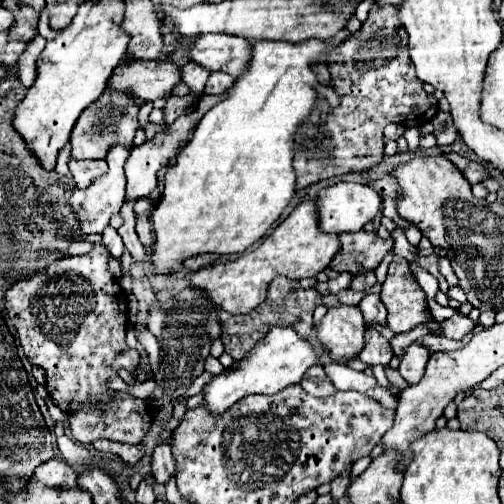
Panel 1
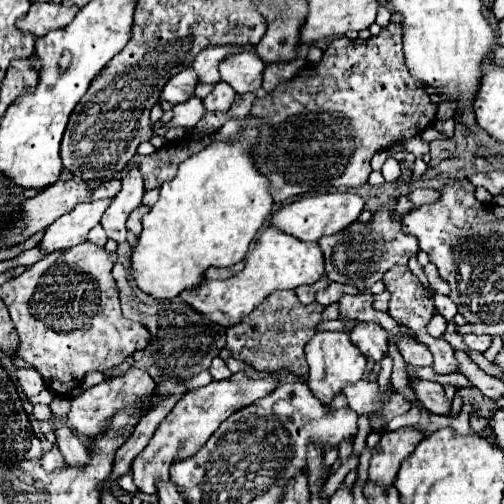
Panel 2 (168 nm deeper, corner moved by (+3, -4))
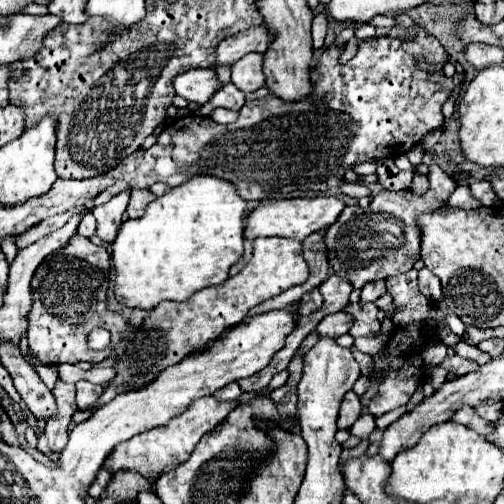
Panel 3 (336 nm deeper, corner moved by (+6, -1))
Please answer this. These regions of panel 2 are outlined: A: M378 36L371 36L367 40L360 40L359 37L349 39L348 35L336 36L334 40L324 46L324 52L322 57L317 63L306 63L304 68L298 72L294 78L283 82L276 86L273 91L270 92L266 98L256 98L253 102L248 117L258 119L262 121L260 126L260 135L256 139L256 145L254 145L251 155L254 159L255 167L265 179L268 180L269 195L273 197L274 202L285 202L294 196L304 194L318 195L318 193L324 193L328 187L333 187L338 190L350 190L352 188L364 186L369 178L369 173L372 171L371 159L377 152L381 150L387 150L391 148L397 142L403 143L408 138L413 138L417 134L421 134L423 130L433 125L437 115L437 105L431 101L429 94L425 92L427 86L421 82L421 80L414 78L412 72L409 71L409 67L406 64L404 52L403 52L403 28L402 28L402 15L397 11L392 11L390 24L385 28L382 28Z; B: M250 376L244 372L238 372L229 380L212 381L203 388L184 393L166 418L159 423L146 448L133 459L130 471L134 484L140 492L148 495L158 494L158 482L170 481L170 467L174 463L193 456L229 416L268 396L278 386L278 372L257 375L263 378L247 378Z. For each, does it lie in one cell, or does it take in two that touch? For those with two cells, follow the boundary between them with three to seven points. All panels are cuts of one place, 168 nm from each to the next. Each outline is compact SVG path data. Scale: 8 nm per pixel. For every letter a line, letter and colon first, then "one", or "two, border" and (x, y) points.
A: one
B: one

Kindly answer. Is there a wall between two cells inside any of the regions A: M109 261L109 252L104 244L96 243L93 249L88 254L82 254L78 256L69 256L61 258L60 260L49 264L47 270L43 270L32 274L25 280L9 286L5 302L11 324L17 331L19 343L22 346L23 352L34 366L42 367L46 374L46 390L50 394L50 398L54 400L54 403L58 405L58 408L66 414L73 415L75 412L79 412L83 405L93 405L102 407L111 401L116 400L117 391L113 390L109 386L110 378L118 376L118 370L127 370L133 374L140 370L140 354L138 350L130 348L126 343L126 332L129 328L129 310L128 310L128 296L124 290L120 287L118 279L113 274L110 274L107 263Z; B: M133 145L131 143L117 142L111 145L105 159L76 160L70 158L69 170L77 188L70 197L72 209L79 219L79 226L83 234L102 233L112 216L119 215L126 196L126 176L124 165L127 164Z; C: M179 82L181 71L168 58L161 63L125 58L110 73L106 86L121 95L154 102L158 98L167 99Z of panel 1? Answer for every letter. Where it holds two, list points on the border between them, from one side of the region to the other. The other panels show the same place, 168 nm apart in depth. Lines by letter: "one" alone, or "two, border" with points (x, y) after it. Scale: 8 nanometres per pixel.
A: one
B: two, border (105, 159), (107, 169), (85, 187), (77, 188)
C: one

